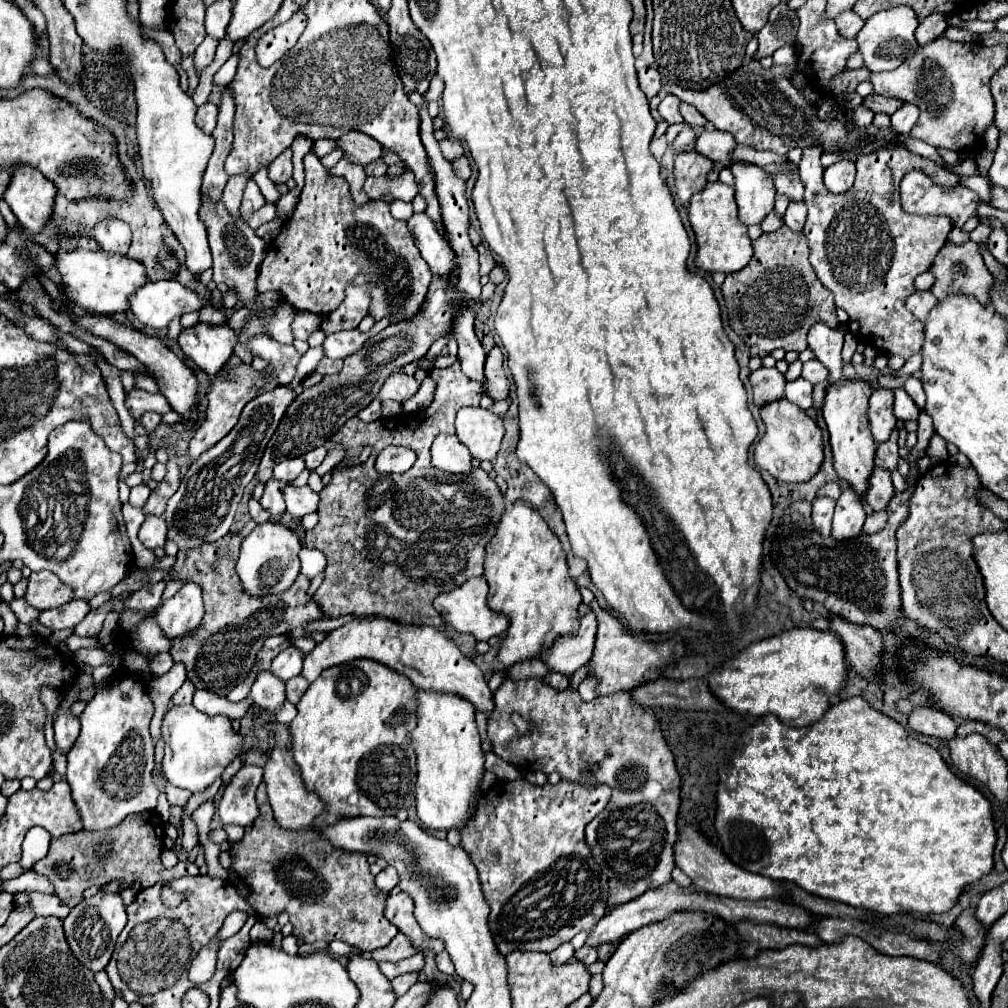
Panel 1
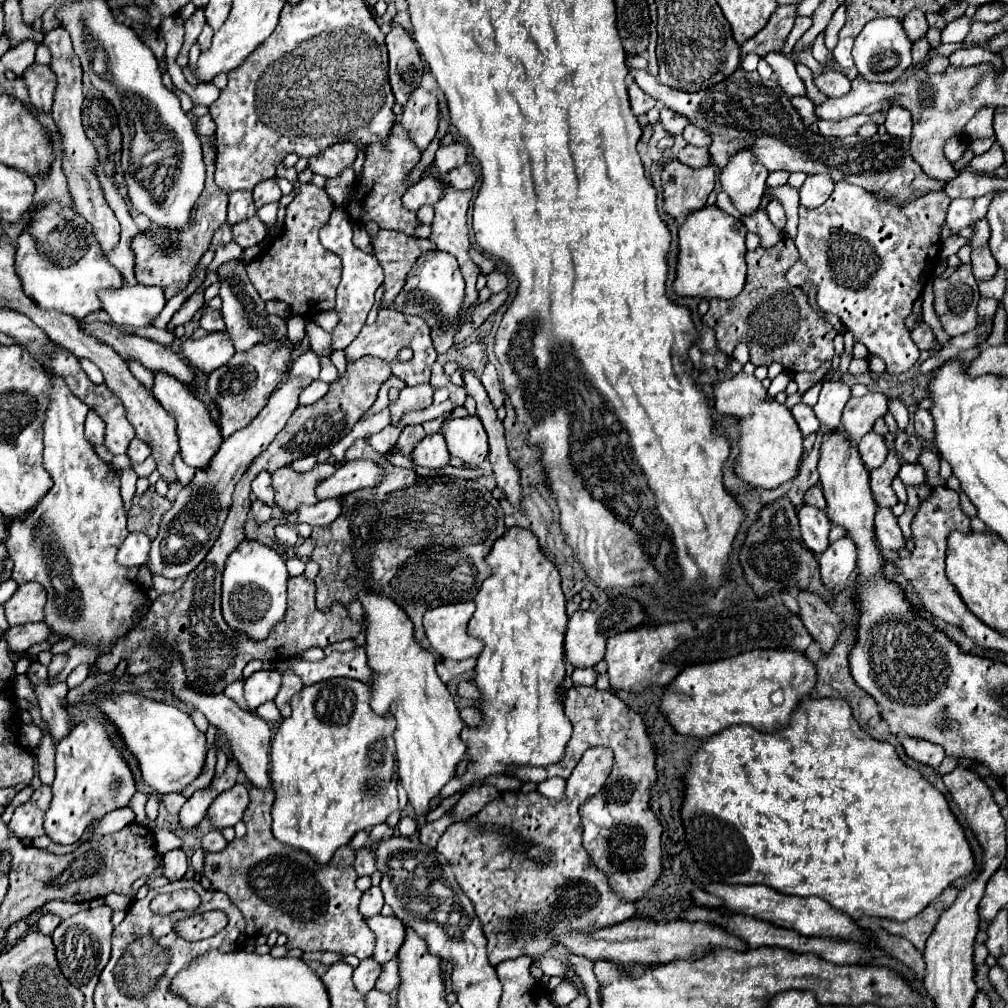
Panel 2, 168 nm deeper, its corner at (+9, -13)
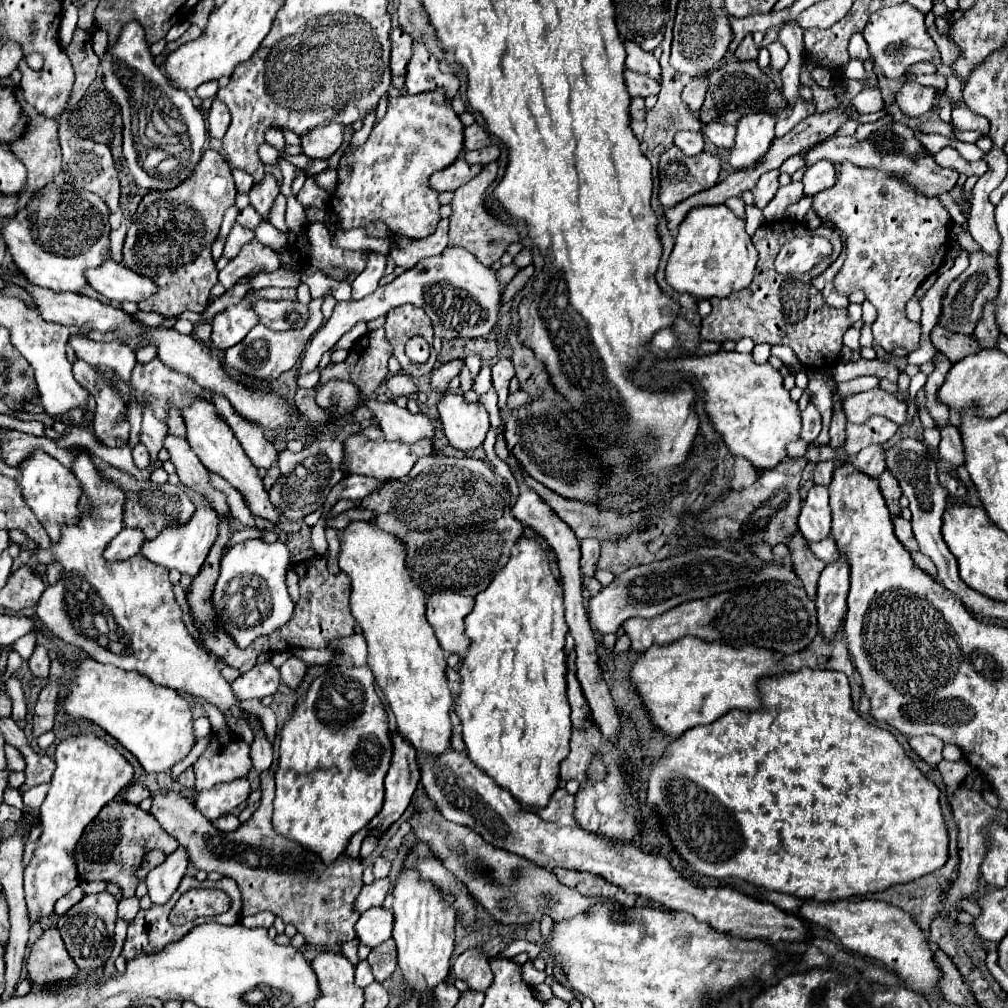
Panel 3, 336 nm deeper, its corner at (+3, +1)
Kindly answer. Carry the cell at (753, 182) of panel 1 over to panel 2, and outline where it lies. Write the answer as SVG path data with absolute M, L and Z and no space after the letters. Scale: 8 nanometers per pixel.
M744 149L732 155L720 169L720 185L730 195L736 209L746 215L758 209L768 175L768 169L760 165L748 149Z

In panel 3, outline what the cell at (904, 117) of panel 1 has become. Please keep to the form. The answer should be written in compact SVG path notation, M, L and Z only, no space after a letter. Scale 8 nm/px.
M904 83L896 93L896 105L906 117L922 117L930 111L934 99L934 87L918 83Z

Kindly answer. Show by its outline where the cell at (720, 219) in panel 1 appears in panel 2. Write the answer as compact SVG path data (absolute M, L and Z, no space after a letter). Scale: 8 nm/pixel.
M704 207L684 221L678 229L678 265L674 293L680 297L702 299L734 299L746 283L746 227L740 219L728 215L720 207Z

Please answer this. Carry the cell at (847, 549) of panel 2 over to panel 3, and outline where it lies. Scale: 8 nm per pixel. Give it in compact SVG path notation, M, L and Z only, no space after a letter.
M840 553L840 557L834 563L824 567L818 581L818 597L816 597L818 623L826 637L832 637L842 623L848 587L850 587L850 565L848 557Z

